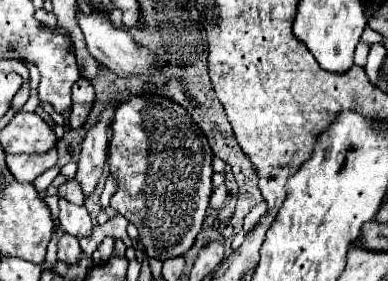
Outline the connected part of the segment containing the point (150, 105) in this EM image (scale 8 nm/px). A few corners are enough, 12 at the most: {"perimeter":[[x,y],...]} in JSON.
{"perimeter":[[136,93],[112,121],[110,207],[150,257],[194,245],[214,153],[190,113]]}

